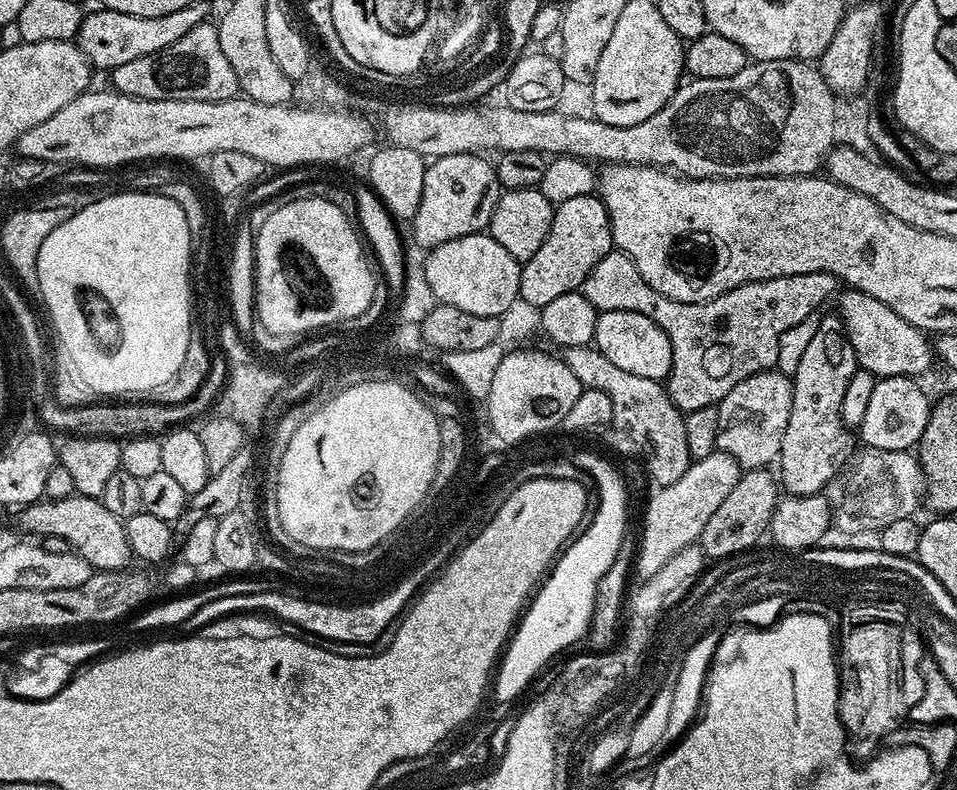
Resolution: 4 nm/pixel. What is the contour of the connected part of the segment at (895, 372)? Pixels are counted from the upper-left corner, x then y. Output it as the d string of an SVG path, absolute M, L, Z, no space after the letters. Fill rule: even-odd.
M855 290L845 291L845 296L839 297L840 309L838 315L844 324L844 332L848 335L850 346L856 355L856 363L859 367L865 368L870 374L875 376L910 376L917 378L924 372L929 371L934 363L934 348L929 337L921 329L916 328L906 318L894 314L886 302L878 302L878 298L870 298L870 294L857 292Z

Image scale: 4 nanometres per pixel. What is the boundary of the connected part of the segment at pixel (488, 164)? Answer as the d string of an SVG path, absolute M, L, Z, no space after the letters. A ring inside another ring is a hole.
M475 152L435 157L424 169L422 202L410 221L411 239L425 250L454 238L483 233L494 214L502 189L491 159Z

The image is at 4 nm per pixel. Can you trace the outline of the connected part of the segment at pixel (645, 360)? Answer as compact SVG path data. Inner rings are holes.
M610 310L599 313L592 344L621 370L639 374L641 378L667 381L672 365L672 343L670 338L666 338L666 330L662 330L658 322L646 318L646 314L638 314L634 310Z

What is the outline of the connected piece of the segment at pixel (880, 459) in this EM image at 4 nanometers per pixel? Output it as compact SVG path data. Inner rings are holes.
M868 448L844 465L842 471L828 483L826 495L828 507L832 514L832 524L844 532L879 533L881 528L890 526L890 522L898 522L898 518L915 517L916 507L921 507L922 497L926 492L924 471L920 468L919 459L911 451L878 450Z

